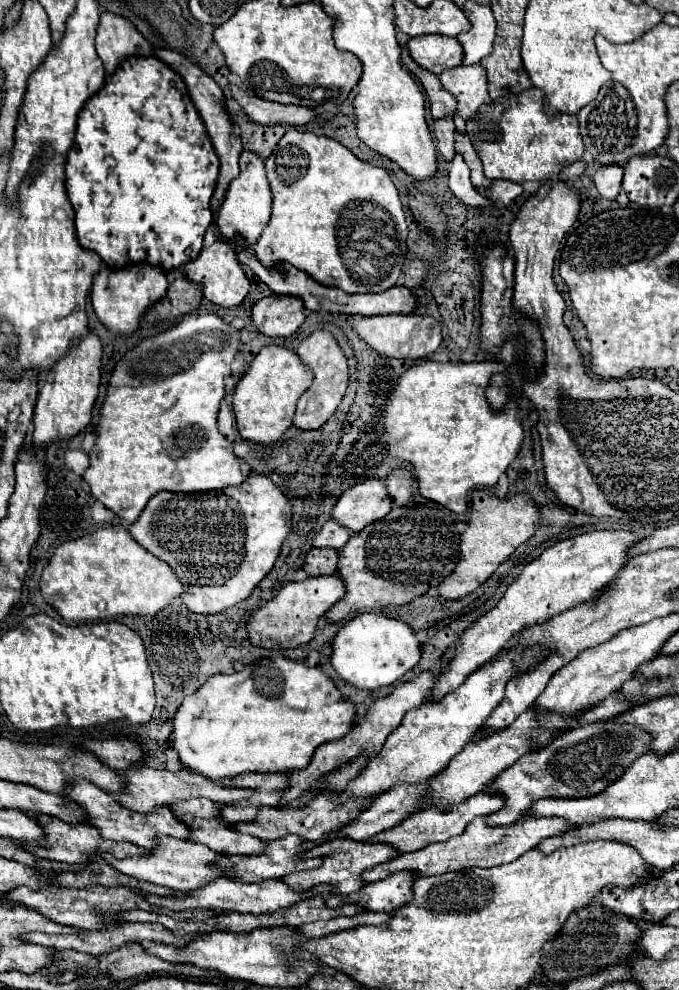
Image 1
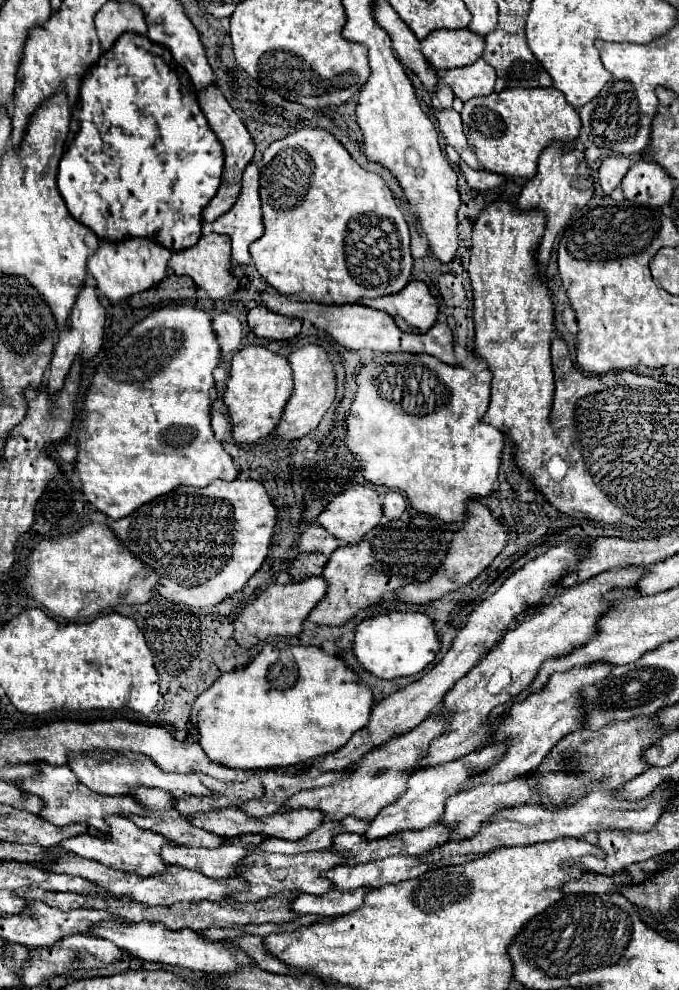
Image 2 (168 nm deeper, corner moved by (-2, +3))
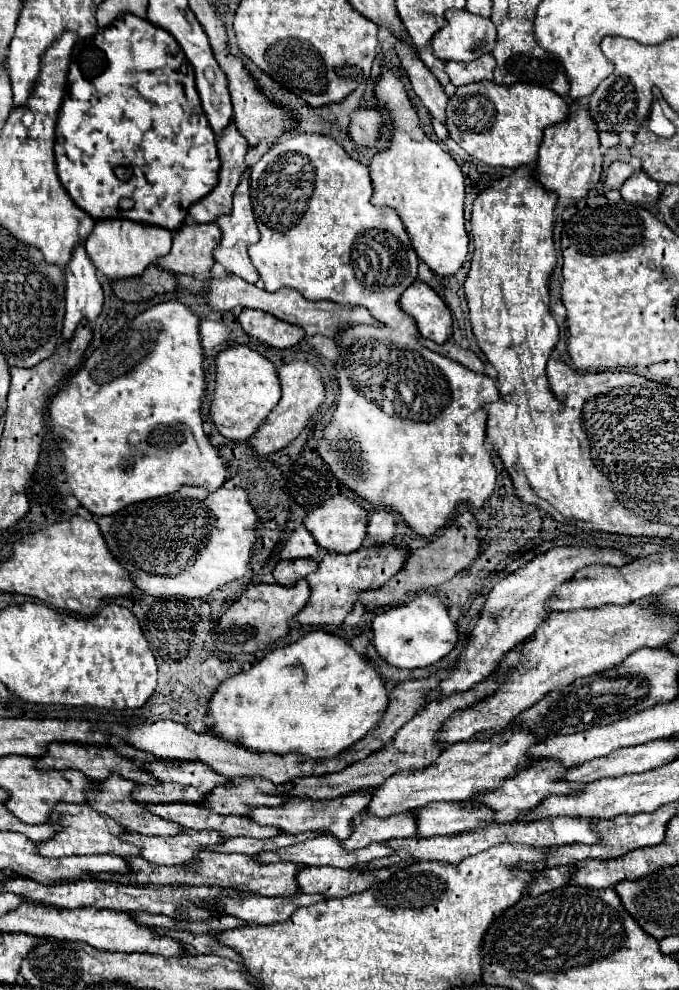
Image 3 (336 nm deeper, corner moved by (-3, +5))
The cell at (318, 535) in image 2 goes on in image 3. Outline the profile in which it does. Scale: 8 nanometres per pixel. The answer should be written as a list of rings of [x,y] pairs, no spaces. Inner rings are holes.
[[[299,526],[291,538],[287,540],[285,548],[281,550],[281,558],[319,558],[319,554],[323,554],[323,550],[317,546],[317,542],[313,542],[309,530],[305,530],[305,526]]]

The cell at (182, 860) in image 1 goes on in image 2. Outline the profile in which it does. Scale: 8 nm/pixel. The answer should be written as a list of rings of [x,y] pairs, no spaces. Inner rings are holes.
[[[108,816],[106,824],[108,824],[108,832],[104,836],[80,834],[80,836],[64,840],[60,846],[72,854],[78,854],[78,856],[90,858],[90,860],[98,860],[100,864],[112,866],[116,870],[126,870],[126,872],[134,872],[140,876],[156,876],[156,874],[164,872],[166,864],[164,864],[164,860],[160,860],[160,848],[164,848],[172,842],[166,842],[164,836],[160,836],[156,832],[138,828],[132,820],[128,820],[124,816]]]

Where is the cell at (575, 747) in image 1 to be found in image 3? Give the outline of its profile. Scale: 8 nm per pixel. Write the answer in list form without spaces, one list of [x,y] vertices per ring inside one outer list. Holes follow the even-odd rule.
[[[433,802],[423,808],[417,808],[415,816],[417,816],[419,836],[429,838],[429,836],[437,836],[437,834],[453,836],[453,834],[461,834],[461,832],[471,832],[481,822],[487,822],[487,824],[493,822],[495,810],[491,810],[489,806],[479,804],[479,802]]]

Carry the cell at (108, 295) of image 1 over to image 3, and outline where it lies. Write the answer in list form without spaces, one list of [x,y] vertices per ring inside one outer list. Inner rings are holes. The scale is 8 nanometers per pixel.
[[[99,220],[95,222],[93,234],[85,242],[87,256],[91,258],[93,266],[103,272],[109,280],[127,280],[141,276],[157,258],[169,254],[171,250],[171,230],[159,226],[143,226],[129,220]]]

